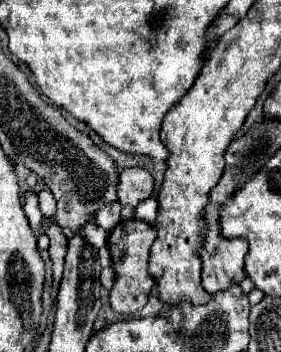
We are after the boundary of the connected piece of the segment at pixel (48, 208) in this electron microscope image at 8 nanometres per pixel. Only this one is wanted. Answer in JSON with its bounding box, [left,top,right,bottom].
[39,187,55,215]

